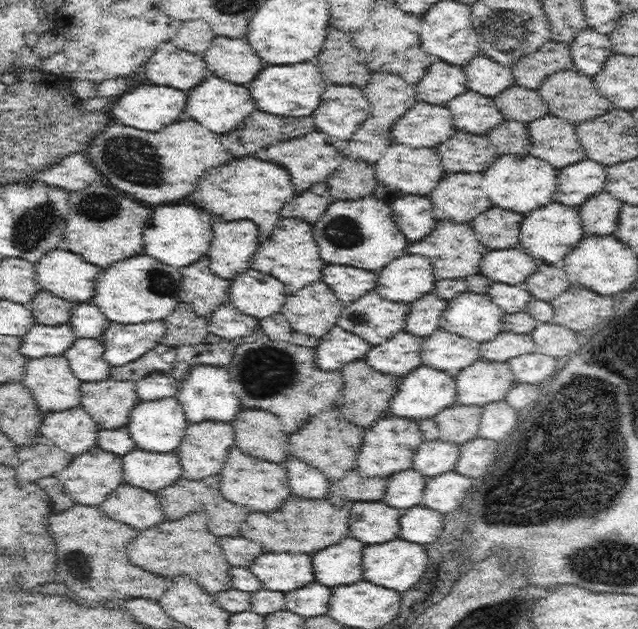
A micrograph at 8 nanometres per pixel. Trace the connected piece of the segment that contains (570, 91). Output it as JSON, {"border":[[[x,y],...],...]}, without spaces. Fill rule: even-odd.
{"border":[[[576,69],[560,71],[559,74],[544,82],[538,91],[542,99],[548,104],[551,113],[556,117],[566,119],[575,128],[580,123],[594,121],[594,119],[606,115],[608,111],[612,111],[612,103],[608,103],[608,99],[604,99],[600,95],[593,78],[586,77],[586,75],[578,72]],[[598,97],[600,97],[600,103],[598,103]]]}

